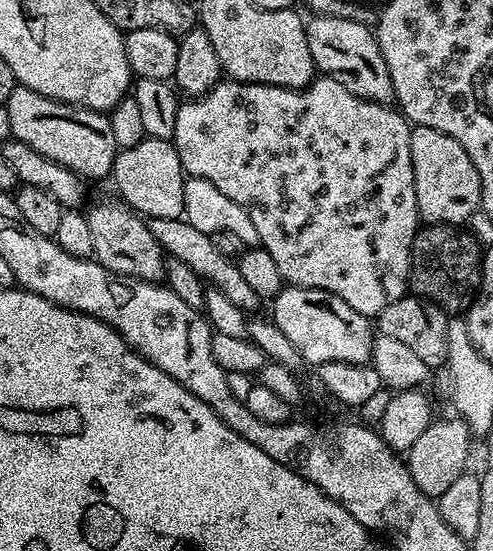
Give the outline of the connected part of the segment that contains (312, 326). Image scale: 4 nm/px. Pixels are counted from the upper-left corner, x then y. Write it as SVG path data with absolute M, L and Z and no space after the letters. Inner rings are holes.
M282 286L281 292L271 300L271 318L279 329L299 349L306 364L320 365L327 361L368 364L372 357L374 328L366 316L355 313L347 301L327 293L323 289ZM370 327L370 328L369 328Z

